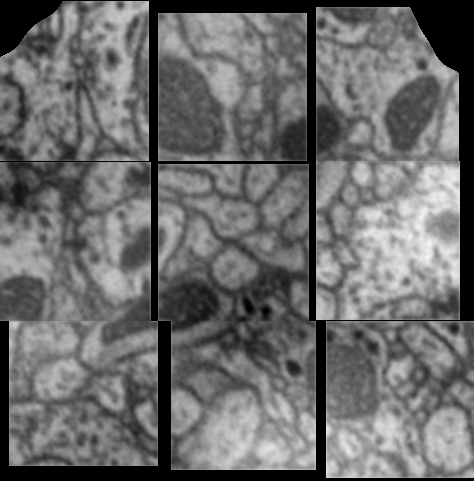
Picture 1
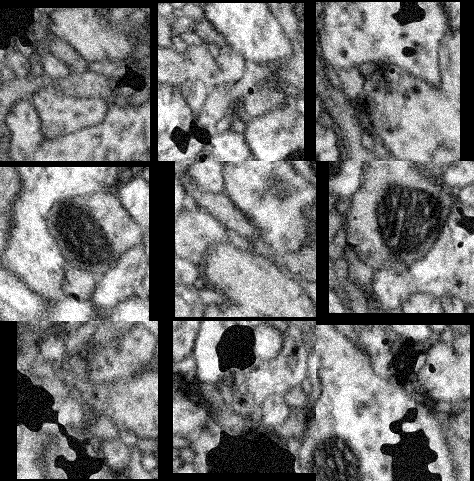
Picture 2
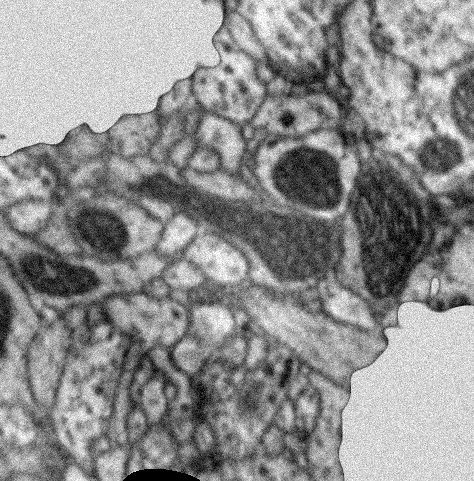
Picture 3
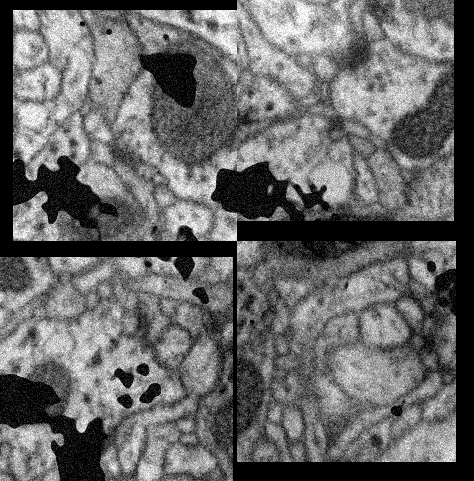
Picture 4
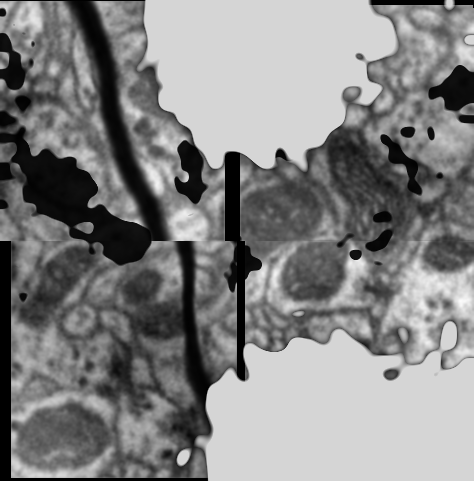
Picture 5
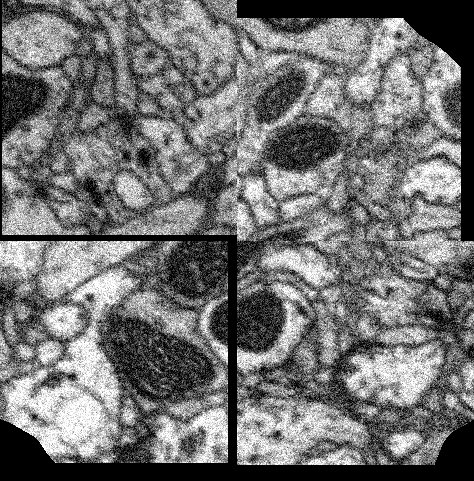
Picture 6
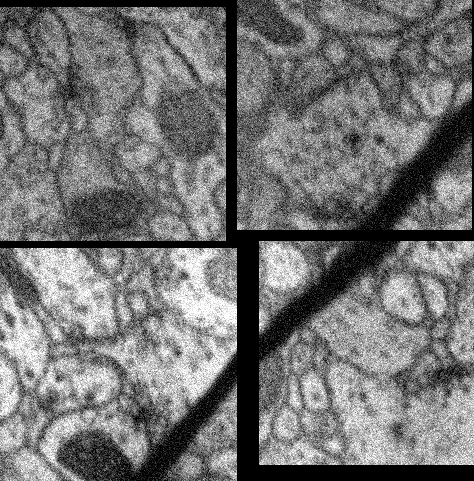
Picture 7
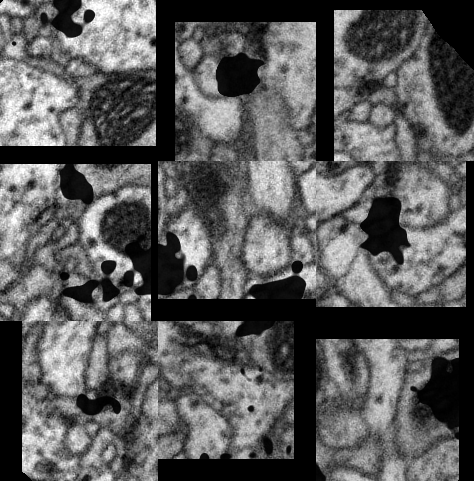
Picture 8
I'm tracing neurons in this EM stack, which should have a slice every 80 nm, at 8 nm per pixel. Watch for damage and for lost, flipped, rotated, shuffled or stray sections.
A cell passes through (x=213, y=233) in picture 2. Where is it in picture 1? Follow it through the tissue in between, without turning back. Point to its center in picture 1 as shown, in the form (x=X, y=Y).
(x=233, y=269)

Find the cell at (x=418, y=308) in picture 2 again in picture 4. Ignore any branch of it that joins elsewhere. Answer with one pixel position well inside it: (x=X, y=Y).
(x=380, y=326)

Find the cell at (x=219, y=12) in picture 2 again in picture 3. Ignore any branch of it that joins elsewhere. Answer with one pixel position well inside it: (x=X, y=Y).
(x=289, y=17)

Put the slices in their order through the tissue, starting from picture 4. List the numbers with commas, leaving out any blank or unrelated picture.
4, 1, 7, 5, 3, 6, 8, 2

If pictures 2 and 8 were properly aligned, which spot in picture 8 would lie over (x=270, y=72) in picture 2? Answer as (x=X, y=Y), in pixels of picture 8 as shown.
(x=66, y=312)

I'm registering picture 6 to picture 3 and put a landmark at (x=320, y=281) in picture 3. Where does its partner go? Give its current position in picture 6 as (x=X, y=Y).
(x=148, y=272)

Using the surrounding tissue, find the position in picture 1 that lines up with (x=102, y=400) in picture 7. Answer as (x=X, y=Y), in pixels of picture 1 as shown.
(x=98, y=209)

